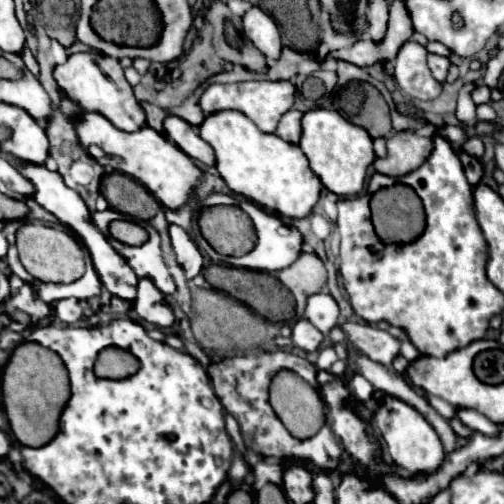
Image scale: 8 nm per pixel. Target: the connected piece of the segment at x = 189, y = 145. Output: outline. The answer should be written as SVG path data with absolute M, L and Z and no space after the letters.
M169 114L165 118L165 134L171 142L175 142L193 160L197 160L205 166L215 166L213 148L209 148L209 144L205 144L205 140L201 140L201 136L197 136L197 128L193 128L179 116Z

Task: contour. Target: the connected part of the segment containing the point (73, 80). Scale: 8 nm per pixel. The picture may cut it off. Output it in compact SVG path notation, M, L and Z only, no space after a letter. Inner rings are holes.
M87 52L71 54L65 64L55 66L53 78L55 78L57 86L61 88L61 92L65 96L69 96L73 102L77 102L83 112L99 112L113 126L117 126L119 130L125 130L125 132L139 130L145 124L145 112L143 112L141 104L135 100L133 88L125 80L123 70L117 60L111 60L109 56L103 58L101 54L87 54ZM99 64L103 64L104 71L101 70Z

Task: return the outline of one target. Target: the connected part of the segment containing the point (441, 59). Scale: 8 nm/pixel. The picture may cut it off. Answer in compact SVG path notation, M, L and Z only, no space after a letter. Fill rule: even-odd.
M427 54L427 62L429 62L429 70L433 74L435 80L439 82L445 82L445 76L447 76L447 68L449 68L449 58L445 56L437 56L437 54Z

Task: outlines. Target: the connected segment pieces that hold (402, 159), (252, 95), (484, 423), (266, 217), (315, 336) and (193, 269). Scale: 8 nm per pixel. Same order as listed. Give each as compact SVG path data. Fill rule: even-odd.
M411 130L401 131L387 138L387 156L373 162L375 170L389 176L403 176L419 168L433 150L433 140Z
M249 80L237 84L211 84L201 96L201 108L205 116L221 110L237 110L251 118L261 132L275 132L279 118L293 106L295 86L291 82L269 82L269 80Z
M457 410L457 418L471 430L481 432L485 436L497 436L499 434L499 426L495 422L491 422L489 418L485 418L481 412L477 410Z
M245 202L245 204L239 204L247 214L249 214L249 218L253 220L253 226L255 226L255 230L257 230L257 244L255 244L255 248L251 250L251 252L247 252L247 254L243 254L243 256L239 256L239 258L233 258L233 256L223 256L221 260L225 262L225 264L229 264L229 266L237 266L237 268L249 268L249 270L263 270L263 272L275 272L275 270L283 270L283 268L287 268L297 256L299 256L299 252L301 252L301 234L299 234L299 230L297 228L289 228L289 230L285 230L283 226L283 222L281 222L281 218L277 218L277 216L273 216L273 214L267 214L265 210L261 210L257 204L253 204L253 202Z
M299 318L293 324L291 342L293 342L293 346L297 346L305 352L315 352L315 350L319 350L321 342L323 342L323 334L307 318Z
M173 224L173 226L169 226L169 234L171 234L171 242L173 242L173 250L175 250L177 262L185 270L187 278L193 280L203 268L201 252L197 250L197 246L193 244L193 240L189 238L189 234L183 228Z

